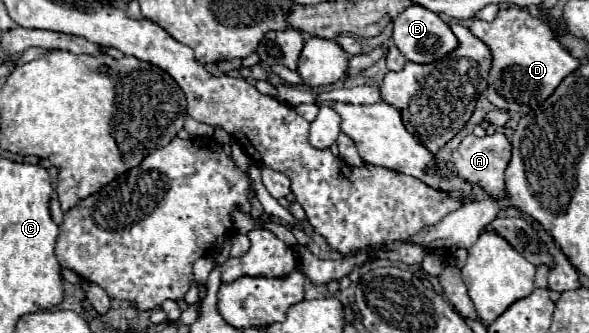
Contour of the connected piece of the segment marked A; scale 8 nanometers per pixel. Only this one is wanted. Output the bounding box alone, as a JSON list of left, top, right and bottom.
[452,133,512,199]

